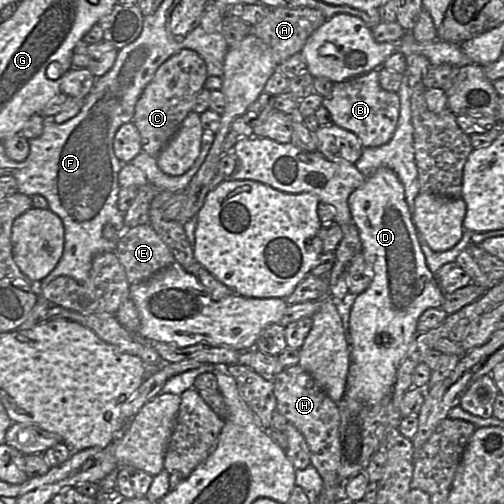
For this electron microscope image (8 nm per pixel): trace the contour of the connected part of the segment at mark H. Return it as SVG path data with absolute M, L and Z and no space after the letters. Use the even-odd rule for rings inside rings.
M299 363L295 366L284 368L273 383L276 410L304 435L310 449L311 465L321 475L324 487L338 489L335 501L345 497L343 495L344 483L338 476L341 445L339 433L340 414L337 403L327 395L317 381Z

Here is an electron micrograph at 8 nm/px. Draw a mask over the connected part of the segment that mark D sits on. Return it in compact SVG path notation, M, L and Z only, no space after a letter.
M387 167L378 168L361 187L349 195L348 205L352 222L359 232L362 253L371 272L371 283L364 292L354 298L349 313L350 365L345 396L372 406L392 392L398 368L418 334L419 317L428 308L439 308L444 301L445 293L426 265L419 243L419 233L405 199L404 186L393 170Z

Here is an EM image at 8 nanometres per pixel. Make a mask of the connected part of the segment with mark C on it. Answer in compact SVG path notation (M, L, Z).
M183 49L160 65L138 99L132 119L141 137L142 152L158 157L187 115L193 111L194 100L204 88L207 78L206 63L194 50Z

